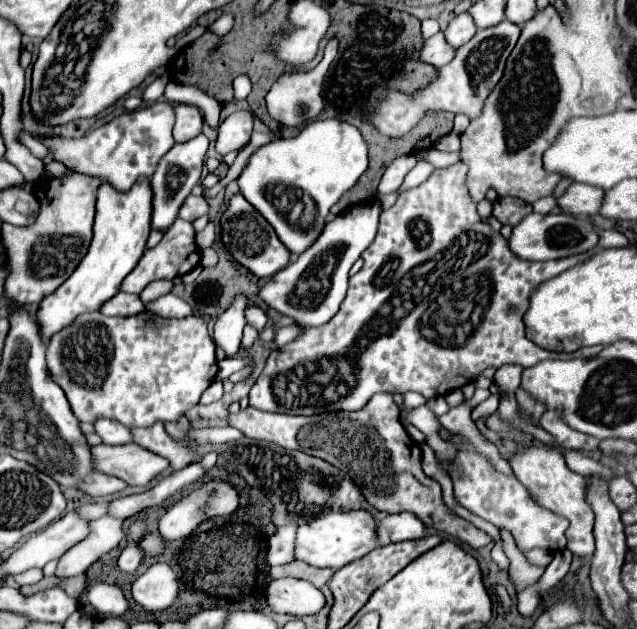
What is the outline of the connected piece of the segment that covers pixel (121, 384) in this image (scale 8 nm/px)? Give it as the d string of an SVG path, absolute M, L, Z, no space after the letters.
M95 311L95 313L83 313L71 325L67 325L67 329L61 329L59 333L55 333L49 339L47 365L49 365L51 377L65 391L65 395L69 399L69 405L71 405L71 411L73 411L73 415L79 421L91 423L97 417L107 417L107 419L115 419L115 421L119 421L119 423L123 423L127 427L149 427L155 421L177 421L185 411L189 411L193 405L199 403L203 391L211 385L211 381L215 379L215 375L219 371L217 359L215 359L215 343L213 343L211 335L209 335L207 321L203 317L199 317L199 315L195 315L195 313L189 315L189 317L177 319L177 321L163 321L161 325L157 325L157 321L151 321L151 319L163 319L163 317L157 317L157 315L149 313L149 311L143 311L143 313L133 315L133 317L105 317L99 311Z

